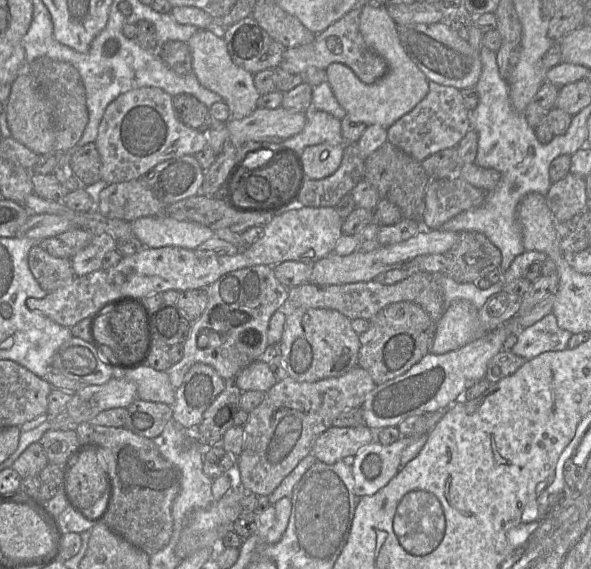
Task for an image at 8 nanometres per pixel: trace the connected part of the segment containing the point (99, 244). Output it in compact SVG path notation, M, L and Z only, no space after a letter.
M106 233L94 234L91 241L70 258L75 277L102 269L106 253L116 250L116 239Z

